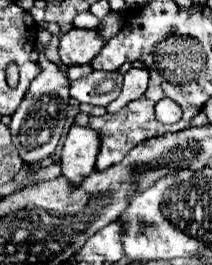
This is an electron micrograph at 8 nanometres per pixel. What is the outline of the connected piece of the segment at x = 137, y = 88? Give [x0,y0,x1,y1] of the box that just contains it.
[107,68,149,112]

